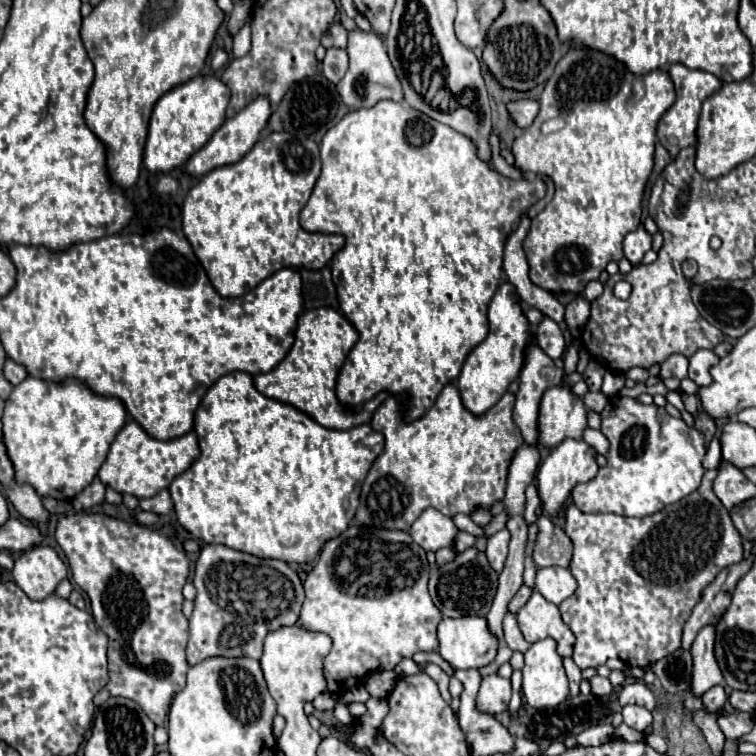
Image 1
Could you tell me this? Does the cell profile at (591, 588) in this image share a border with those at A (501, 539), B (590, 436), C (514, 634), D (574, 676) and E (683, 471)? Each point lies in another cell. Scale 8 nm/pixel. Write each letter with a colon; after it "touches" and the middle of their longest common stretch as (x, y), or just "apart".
A: apart
B: apart
C: apart
D: touches (575, 663)
E: touches (666, 505)

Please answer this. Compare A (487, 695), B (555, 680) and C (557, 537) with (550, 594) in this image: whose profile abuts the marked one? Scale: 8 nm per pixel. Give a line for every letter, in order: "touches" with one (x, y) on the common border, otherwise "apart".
A: apart
B: apart
C: touches (553, 565)

